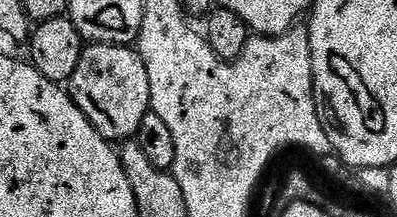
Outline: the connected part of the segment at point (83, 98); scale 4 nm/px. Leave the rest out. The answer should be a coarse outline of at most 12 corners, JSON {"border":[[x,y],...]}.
{"border":[[85,46],[66,90],[109,141],[139,136],[150,77],[131,46]]}

